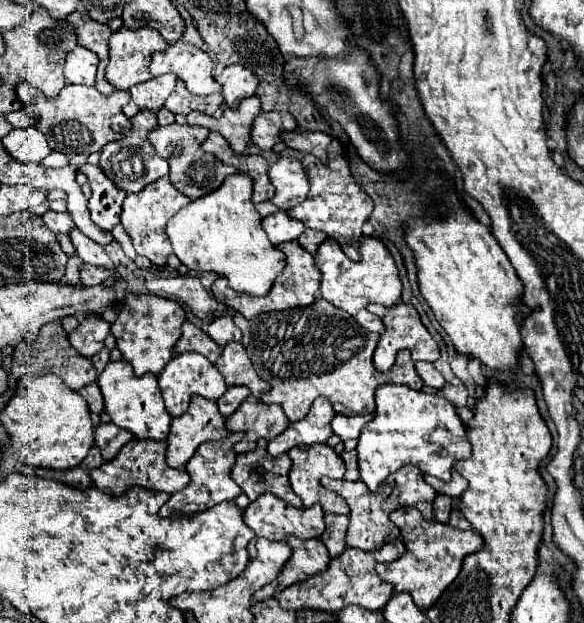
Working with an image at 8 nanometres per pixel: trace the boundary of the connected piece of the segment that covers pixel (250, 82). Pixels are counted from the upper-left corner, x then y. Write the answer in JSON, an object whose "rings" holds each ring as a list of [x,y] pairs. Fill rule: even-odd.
{"rings":[[[241,64],[227,66],[219,74],[217,82],[223,86],[223,98],[229,104],[229,108],[237,108],[237,104],[243,98],[253,96],[255,90],[257,90],[257,84],[259,84],[257,76],[251,70],[243,68]]]}

